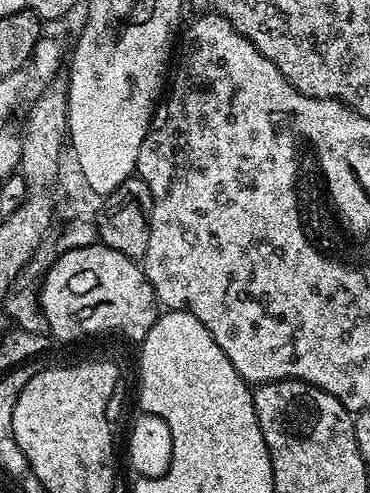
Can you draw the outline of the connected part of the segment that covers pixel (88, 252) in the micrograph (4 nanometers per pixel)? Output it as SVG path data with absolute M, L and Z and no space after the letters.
M99 242L62 254L40 284L40 305L48 323L48 332L60 340L80 340L87 332L121 332L128 340L143 342L158 315L158 301L148 276L137 261Z

